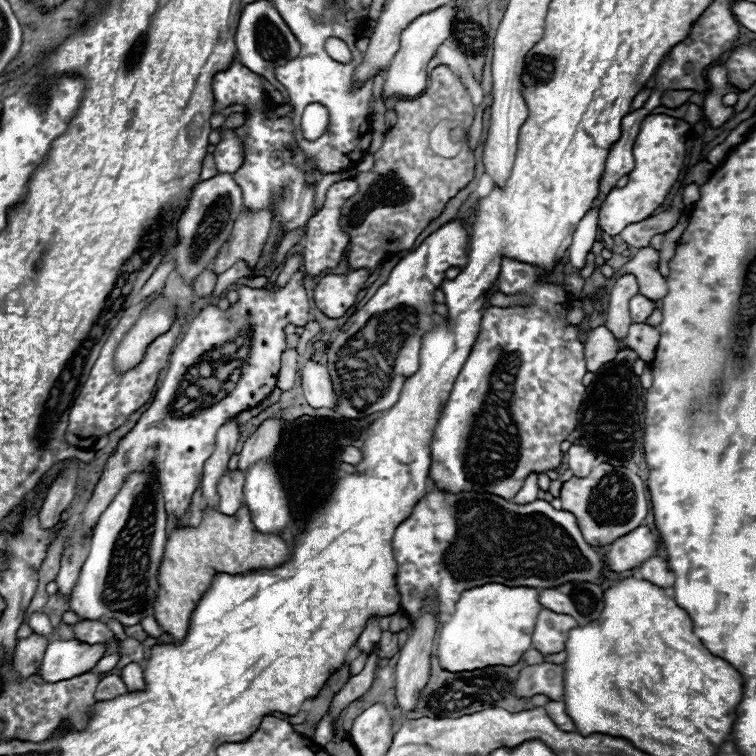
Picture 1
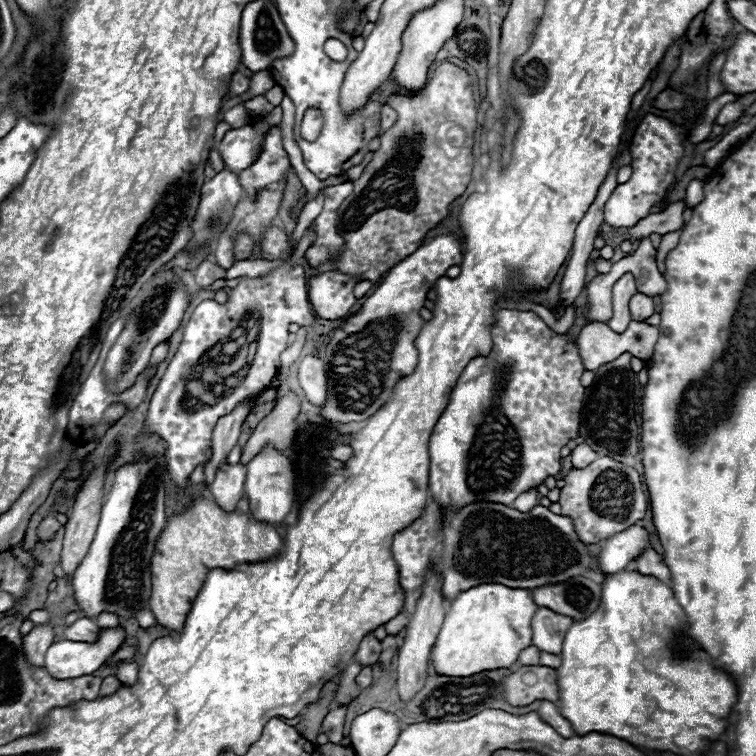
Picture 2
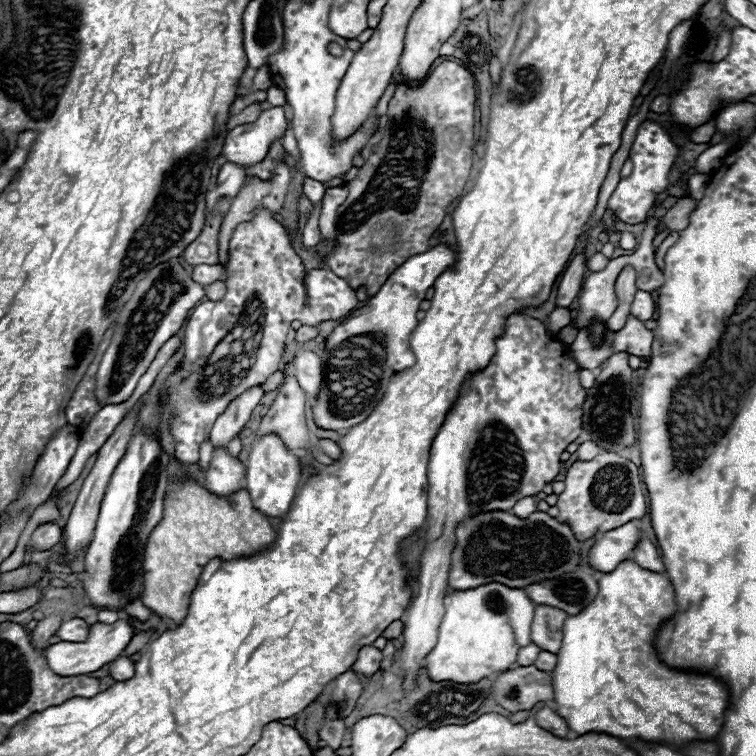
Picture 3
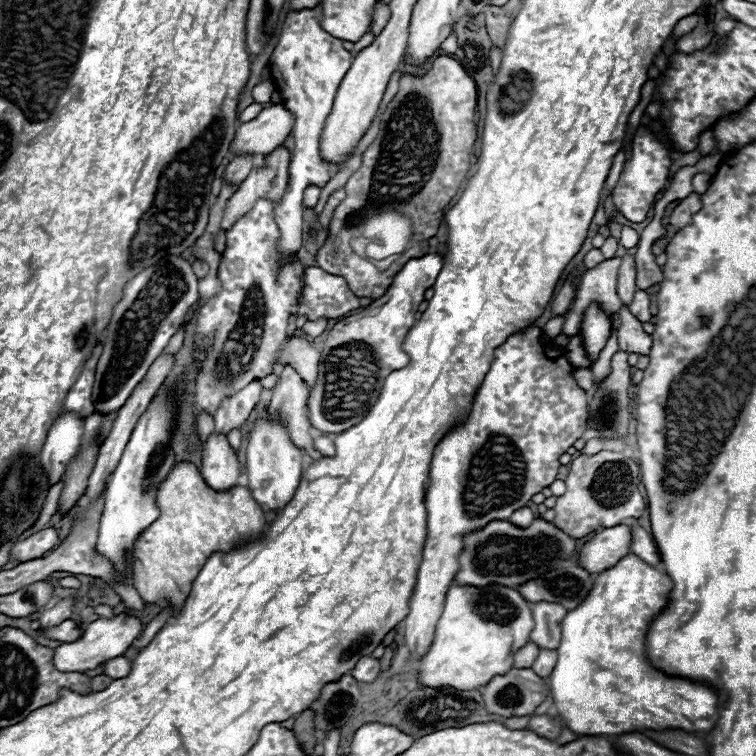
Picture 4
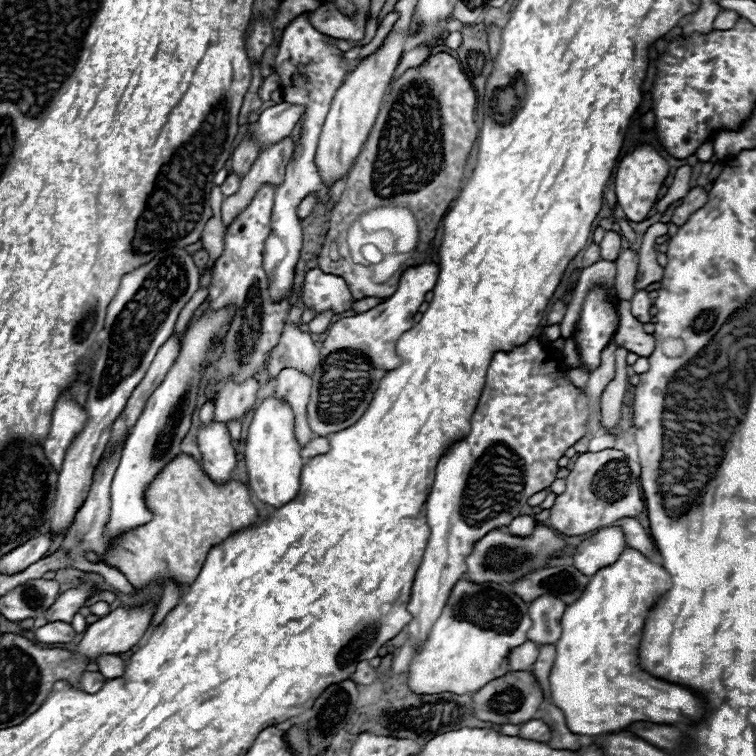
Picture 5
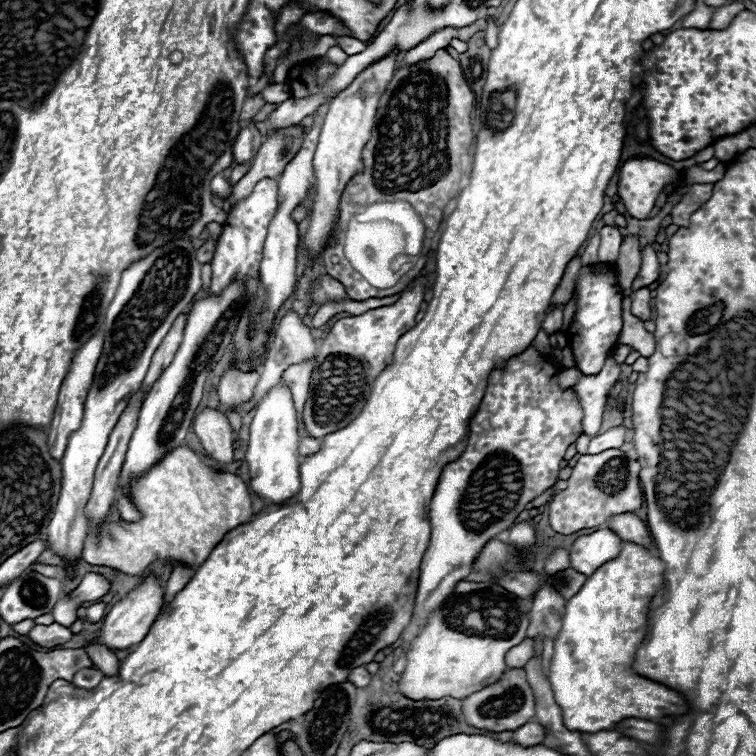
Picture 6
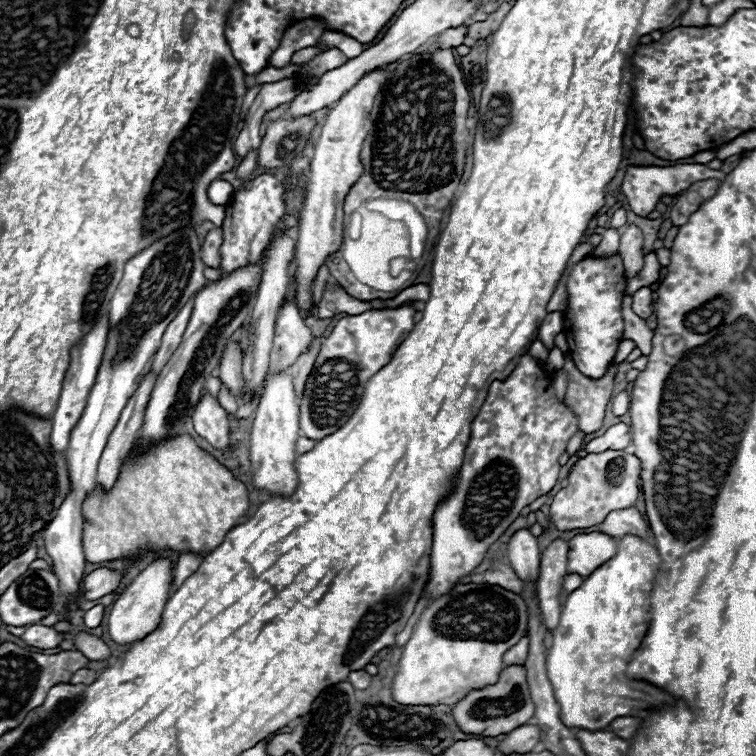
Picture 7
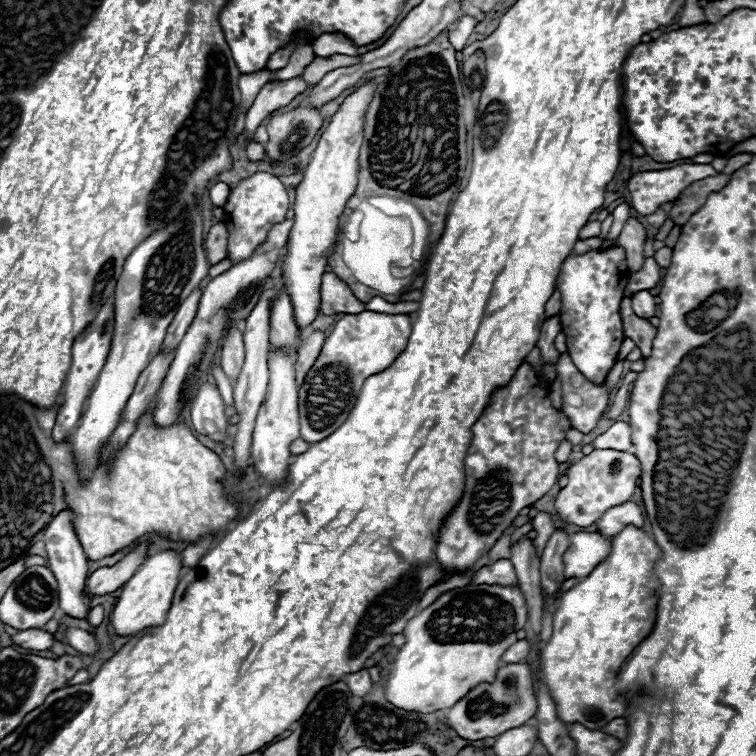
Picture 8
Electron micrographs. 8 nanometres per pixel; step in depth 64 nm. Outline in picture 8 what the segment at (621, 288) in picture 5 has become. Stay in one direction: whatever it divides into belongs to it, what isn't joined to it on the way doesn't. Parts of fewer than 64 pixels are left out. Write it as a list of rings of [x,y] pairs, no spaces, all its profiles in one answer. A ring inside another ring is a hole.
[[[628,218],[618,236],[618,246],[626,250],[628,268],[632,272],[640,270],[644,264],[644,254],[642,254],[644,242],[646,242],[646,228],[636,218]]]

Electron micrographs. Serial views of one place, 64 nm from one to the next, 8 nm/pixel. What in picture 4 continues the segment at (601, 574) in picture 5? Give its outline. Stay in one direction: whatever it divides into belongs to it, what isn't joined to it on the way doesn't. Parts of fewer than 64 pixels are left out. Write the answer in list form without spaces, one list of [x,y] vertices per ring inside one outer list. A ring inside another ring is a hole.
[[[626,554],[620,562],[596,574],[594,586],[582,604],[568,610],[562,620],[562,640],[558,646],[558,660],[550,674],[550,690],[554,706],[566,726],[580,736],[598,734],[626,734],[632,730],[668,730],[680,728],[686,732],[708,732],[718,720],[716,692],[704,684],[688,682],[684,678],[670,678],[656,672],[644,654],[644,640],[650,620],[668,604],[674,584],[670,576],[654,566],[648,566],[636,554]]]

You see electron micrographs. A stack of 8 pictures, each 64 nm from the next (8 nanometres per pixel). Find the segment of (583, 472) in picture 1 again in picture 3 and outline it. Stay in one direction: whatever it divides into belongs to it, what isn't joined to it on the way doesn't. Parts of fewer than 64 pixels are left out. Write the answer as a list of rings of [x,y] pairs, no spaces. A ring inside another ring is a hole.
[[[588,440],[588,442],[584,442],[582,446],[578,446],[576,458],[578,458],[578,460],[592,460],[592,456],[596,456],[596,454],[600,454],[600,452],[602,452],[602,448],[600,448],[596,442]]]

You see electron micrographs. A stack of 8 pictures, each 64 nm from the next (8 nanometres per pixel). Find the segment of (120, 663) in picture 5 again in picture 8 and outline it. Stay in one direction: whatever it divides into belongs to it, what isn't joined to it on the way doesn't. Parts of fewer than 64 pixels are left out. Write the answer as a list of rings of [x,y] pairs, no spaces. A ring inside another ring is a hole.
[[[68,628],[66,630],[66,638],[68,638],[68,644],[82,652],[82,654],[94,654],[98,650],[98,644],[96,644],[96,638],[86,632],[86,630],[80,630],[80,628]]]

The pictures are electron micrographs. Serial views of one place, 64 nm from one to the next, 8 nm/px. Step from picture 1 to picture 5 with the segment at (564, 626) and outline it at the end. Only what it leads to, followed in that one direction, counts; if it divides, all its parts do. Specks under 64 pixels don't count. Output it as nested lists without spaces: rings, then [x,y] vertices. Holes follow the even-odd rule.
[[[542,594],[530,604],[530,620],[532,628],[528,630],[528,638],[536,644],[556,644],[560,638],[560,616],[564,614],[566,604],[552,596],[552,594]]]

